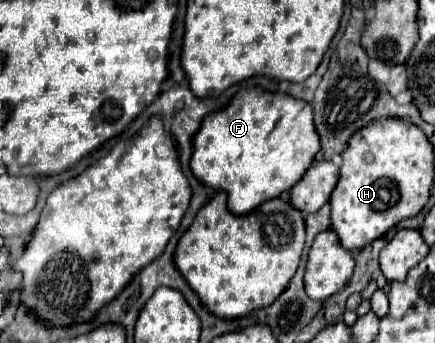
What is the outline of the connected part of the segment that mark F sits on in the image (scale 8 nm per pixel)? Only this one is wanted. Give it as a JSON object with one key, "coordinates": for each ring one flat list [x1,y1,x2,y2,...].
{"coordinates":[[251,88,251,90,239,92,231,100,229,108,207,114,207,120,203,120,193,140,191,172,199,182,215,190,225,190,229,196,231,212,237,212,239,216,243,216,247,212,253,212,259,204,291,190,307,172,307,168,313,164,313,158,319,152,319,148,321,148,321,142,315,132,311,104,281,92,269,94,259,88]]}

